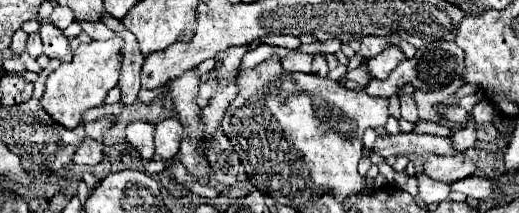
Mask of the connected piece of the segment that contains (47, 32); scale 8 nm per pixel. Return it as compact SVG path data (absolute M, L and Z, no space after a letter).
M42 24L40 36L42 36L42 42L44 42L44 54L48 58L56 58L60 62L70 62L70 56L72 56L70 42L56 26Z

